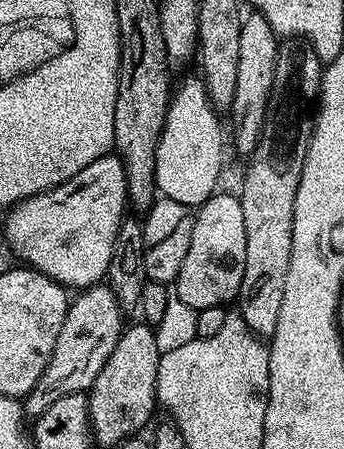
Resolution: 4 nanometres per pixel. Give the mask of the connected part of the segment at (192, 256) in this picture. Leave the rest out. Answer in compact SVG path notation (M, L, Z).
M213 194L206 203L196 208L191 229L191 245L187 245L183 269L179 269L175 280L175 294L195 312L232 304L243 281L243 265L247 261L243 205L236 194L221 194Z

